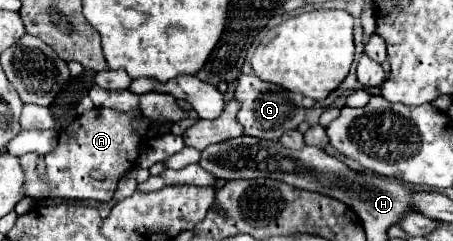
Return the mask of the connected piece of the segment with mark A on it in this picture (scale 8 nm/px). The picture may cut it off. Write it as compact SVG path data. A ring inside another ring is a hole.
M93 108L89 112L85 112L83 116L79 116L77 120L73 120L69 124L67 130L61 132L59 136L59 144L53 152L39 156L39 154L25 154L21 156L21 166L27 172L27 196L29 198L63 198L63 200L95 200L95 202L109 202L117 190L117 180L135 166L137 158L139 158L139 148L141 148L141 138L135 134L131 120L141 116L141 112L115 112L111 108ZM43 162L45 174L39 176L37 174L37 166ZM89 170L99 170L103 174L107 174L105 180L95 180L89 176Z

